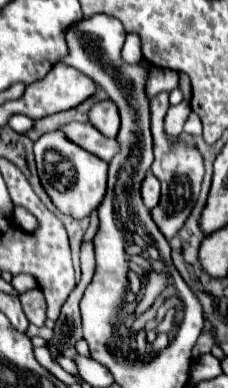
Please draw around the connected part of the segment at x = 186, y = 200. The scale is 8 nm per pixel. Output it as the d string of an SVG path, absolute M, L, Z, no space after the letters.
M162 91L158 95L152 97L150 101L150 109L152 109L152 135L154 135L154 163L156 163L156 179L162 183L162 197L158 207L152 209L152 219L156 221L156 225L160 227L160 231L164 233L166 239L172 239L180 227L184 225L184 221L188 219L200 187L202 187L202 179L204 179L204 159L200 155L200 151L186 143L186 141L170 141L164 133L164 117L168 111L170 103L168 103L168 93Z

